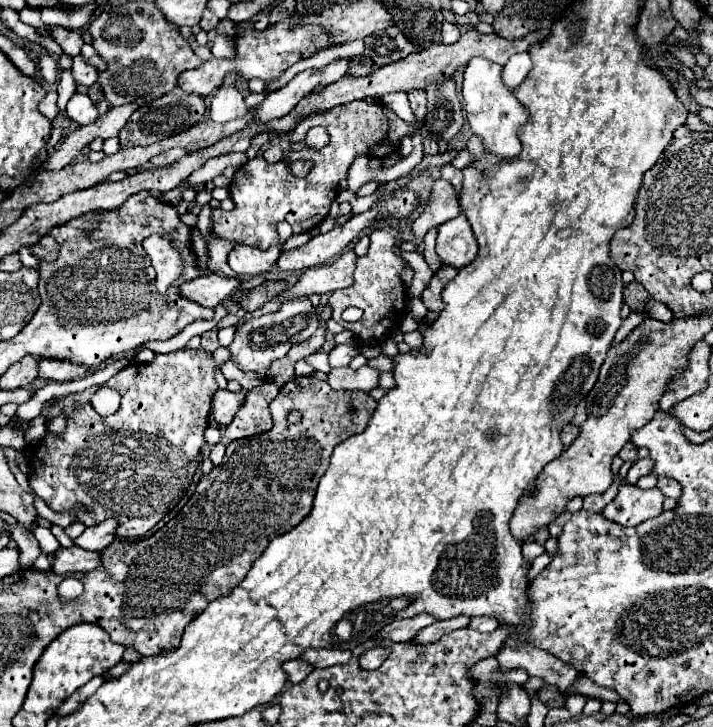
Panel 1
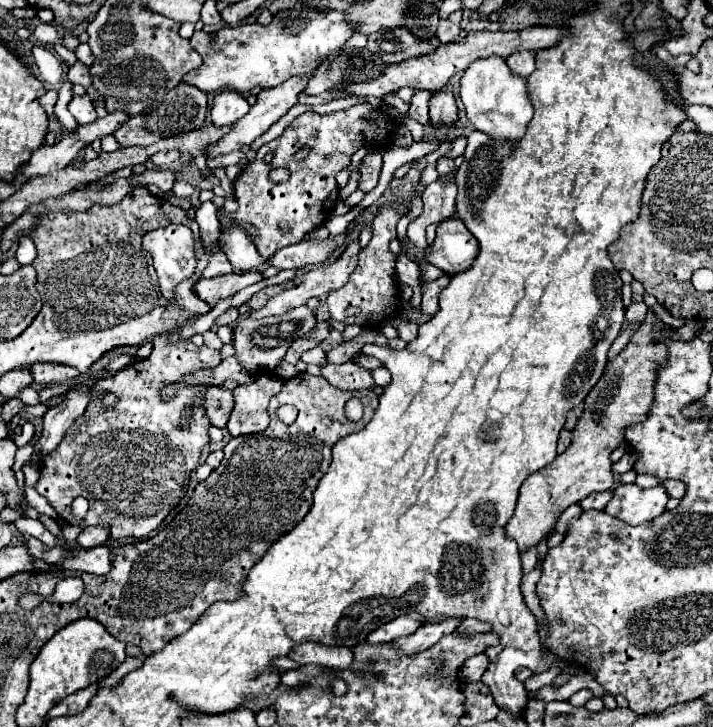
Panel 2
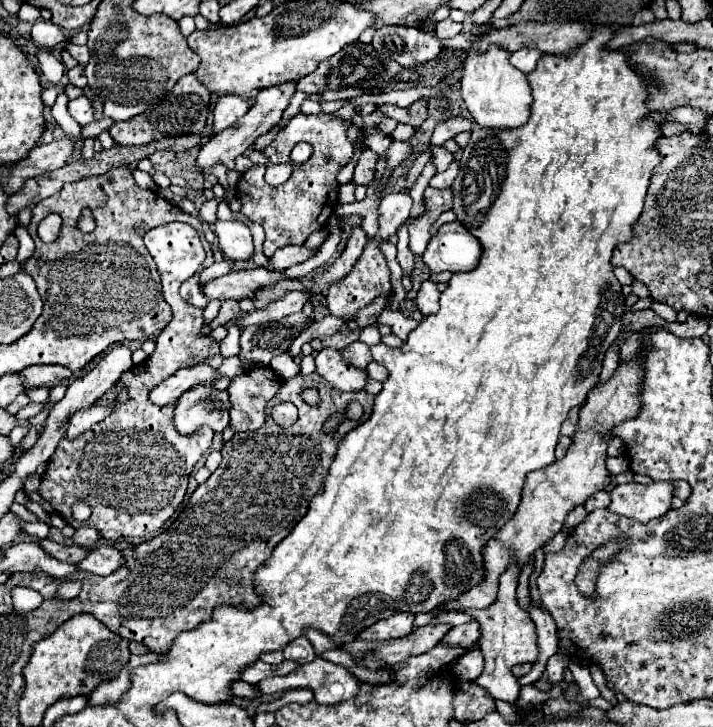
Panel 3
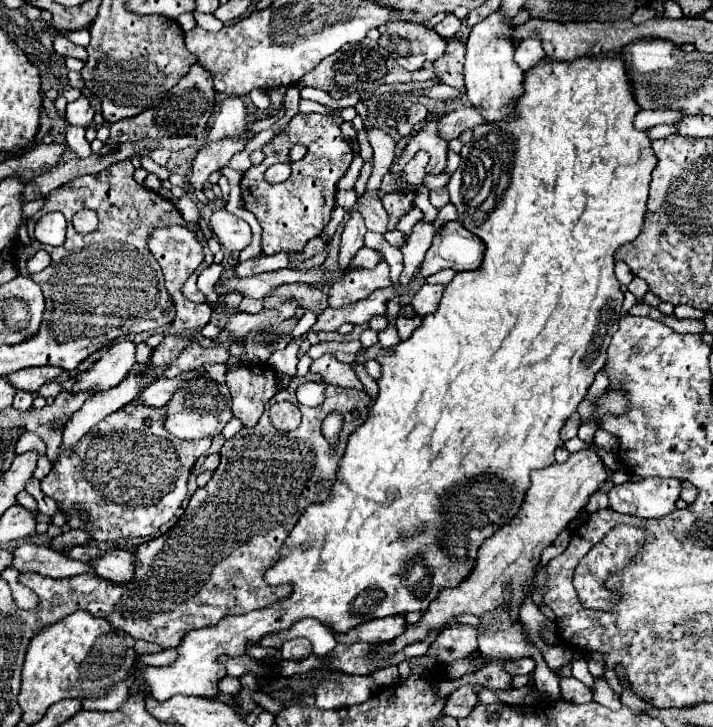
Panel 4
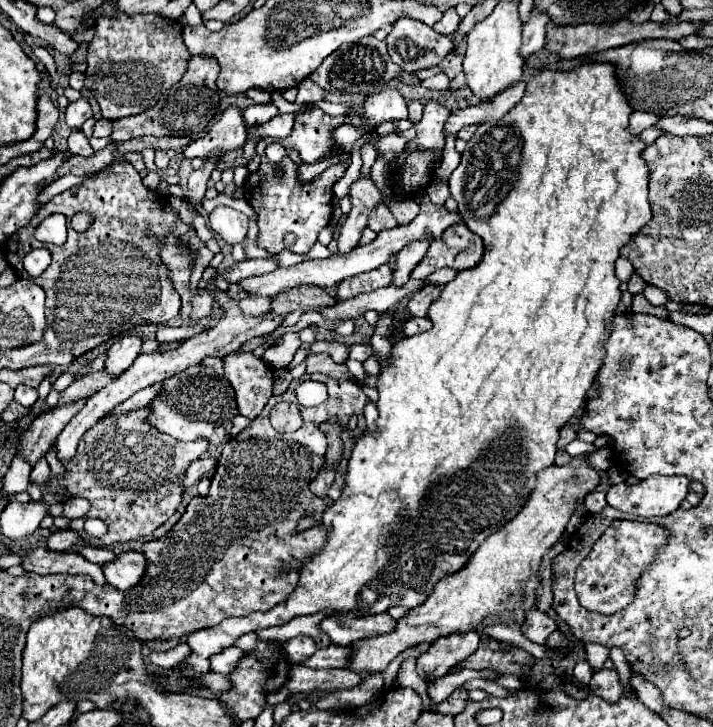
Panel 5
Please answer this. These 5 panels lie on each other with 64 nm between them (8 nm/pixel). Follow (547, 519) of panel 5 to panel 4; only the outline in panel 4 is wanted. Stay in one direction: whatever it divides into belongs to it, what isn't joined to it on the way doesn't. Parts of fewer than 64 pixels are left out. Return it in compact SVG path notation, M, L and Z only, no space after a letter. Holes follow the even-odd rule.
M594 442L592 448L570 454L570 458L562 464L552 464L544 470L530 472L530 488L520 506L520 512L480 546L472 576L458 588L442 590L440 596L424 612L424 618L418 624L408 624L402 636L398 636L392 642L380 644L382 648L380 654L390 656L392 652L398 652L408 644L426 638L430 630L450 626L454 616L460 614L480 616L488 610L496 610L504 602L510 602L510 616L516 618L520 612L522 598L530 588L530 580L534 576L534 568L540 560L542 550L558 538L558 534L568 526L572 518L578 516L578 512L588 504L588 498L602 488L606 478L608 470L602 464L602 458L598 456Z

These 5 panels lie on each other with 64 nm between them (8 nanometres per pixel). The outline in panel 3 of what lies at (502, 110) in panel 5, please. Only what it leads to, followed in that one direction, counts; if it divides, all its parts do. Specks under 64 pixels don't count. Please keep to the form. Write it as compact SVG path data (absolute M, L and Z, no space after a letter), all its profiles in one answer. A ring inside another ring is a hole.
M454 116L454 118L450 118L450 120L446 120L446 122L442 122L442 124L436 126L430 144L432 146L442 146L446 140L454 138L456 134L460 134L464 130L472 130L472 126L474 126L472 120L462 118L462 116Z

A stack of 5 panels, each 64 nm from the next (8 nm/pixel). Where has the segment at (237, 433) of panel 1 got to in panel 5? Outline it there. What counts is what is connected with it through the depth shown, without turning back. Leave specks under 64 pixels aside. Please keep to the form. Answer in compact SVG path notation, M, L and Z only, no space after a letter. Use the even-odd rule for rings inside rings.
M230 354L224 358L224 376L236 392L238 414L254 420L272 396L274 372L264 360L246 354Z

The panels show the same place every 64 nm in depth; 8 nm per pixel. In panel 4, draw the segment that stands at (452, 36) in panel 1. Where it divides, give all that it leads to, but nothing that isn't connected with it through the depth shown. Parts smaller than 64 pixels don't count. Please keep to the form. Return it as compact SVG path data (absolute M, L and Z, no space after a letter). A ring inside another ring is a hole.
M448 14L440 24L434 26L434 30L438 32L438 36L442 36L444 40L448 40L448 38L456 36L456 32L460 30L460 26L462 26L462 22L458 18L454 18L452 14Z

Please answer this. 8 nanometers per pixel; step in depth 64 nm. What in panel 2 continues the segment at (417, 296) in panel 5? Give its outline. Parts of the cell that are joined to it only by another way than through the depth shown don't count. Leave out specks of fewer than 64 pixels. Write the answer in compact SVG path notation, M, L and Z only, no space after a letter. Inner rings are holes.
M444 274L434 282L424 282L422 284L422 312L428 312L428 314L438 312L438 294L442 292L442 288L448 282L450 282L450 274Z

